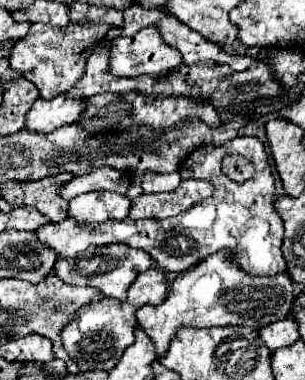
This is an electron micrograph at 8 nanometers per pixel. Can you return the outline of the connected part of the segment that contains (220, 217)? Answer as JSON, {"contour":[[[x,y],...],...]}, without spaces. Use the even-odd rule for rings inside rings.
{"contour":[[[242,136],[234,138],[230,144],[224,144],[222,148],[210,148],[202,146],[194,150],[180,168],[182,178],[194,178],[210,180],[214,184],[214,196],[194,204],[188,212],[182,212],[178,216],[156,220],[156,218],[144,218],[144,220],[108,220],[98,226],[84,226],[74,218],[66,218],[56,224],[44,224],[38,228],[38,240],[50,248],[56,250],[58,256],[76,256],[78,252],[86,250],[88,246],[96,244],[128,244],[132,248],[140,248],[148,252],[158,266],[162,266],[168,272],[184,272],[196,262],[204,260],[206,256],[226,248],[232,252],[234,262],[250,272],[252,276],[274,276],[278,272],[286,272],[286,262],[282,260],[282,218],[276,214],[272,206],[274,198],[274,174],[268,164],[268,156],[264,150],[264,144],[254,136]],[[224,154],[240,154],[254,162],[256,174],[252,180],[238,184],[226,176],[222,176],[220,162]]]}

